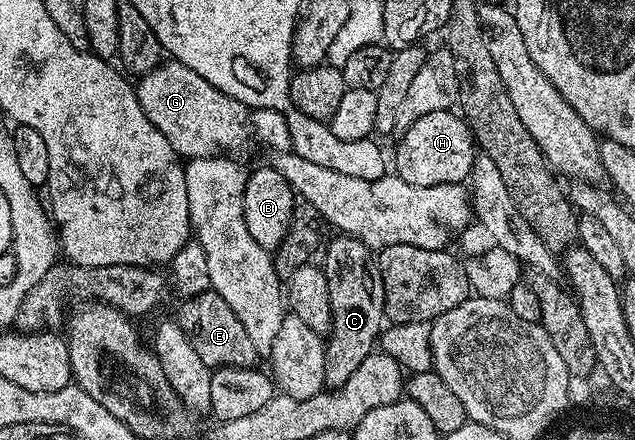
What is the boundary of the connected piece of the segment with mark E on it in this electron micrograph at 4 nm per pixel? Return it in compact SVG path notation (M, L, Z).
M207 291L195 297L185 298L178 309L176 320L178 325L188 335L192 347L196 347L196 355L204 359L204 363L211 370L220 369L223 365L253 369L259 364L260 351L252 343L248 331L244 331L244 323L236 319L236 311L220 299L220 295Z

